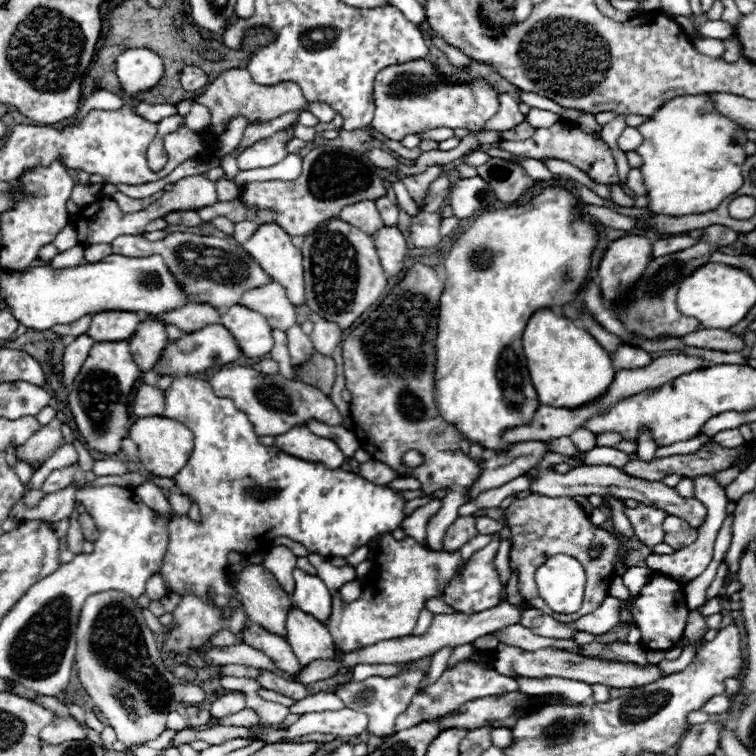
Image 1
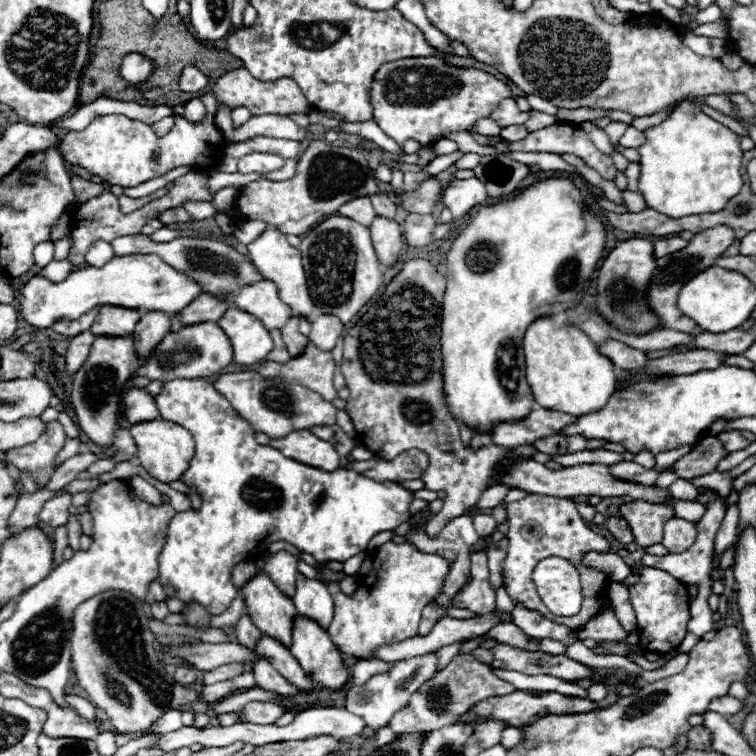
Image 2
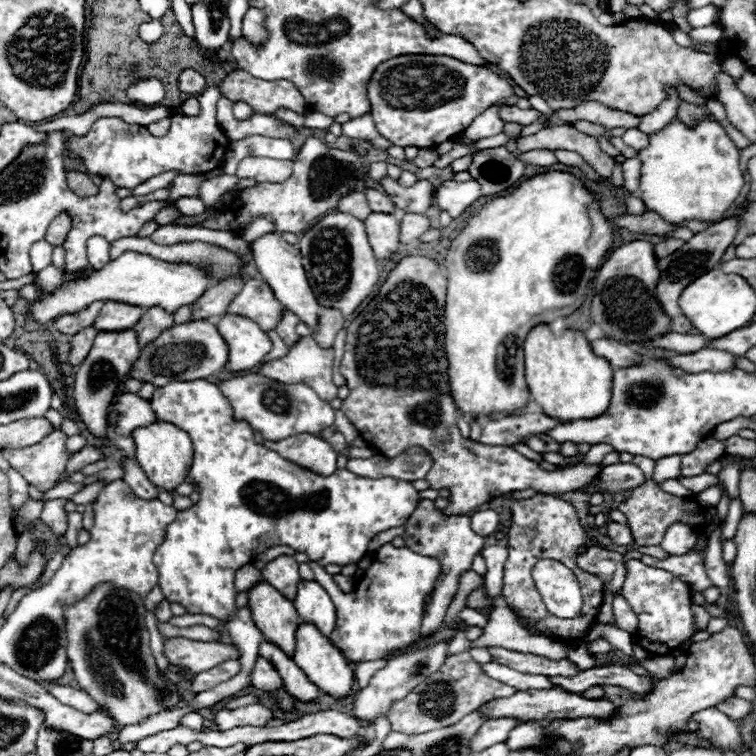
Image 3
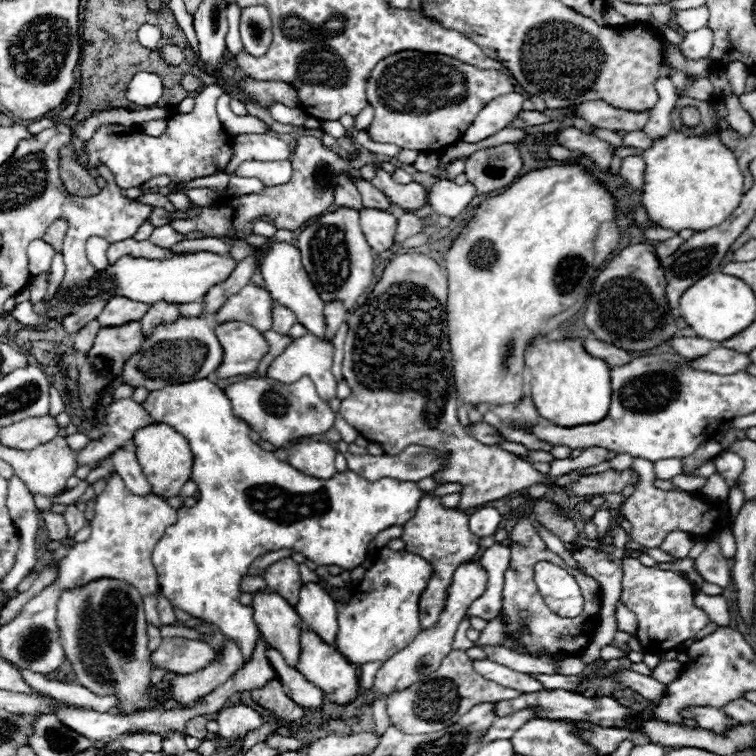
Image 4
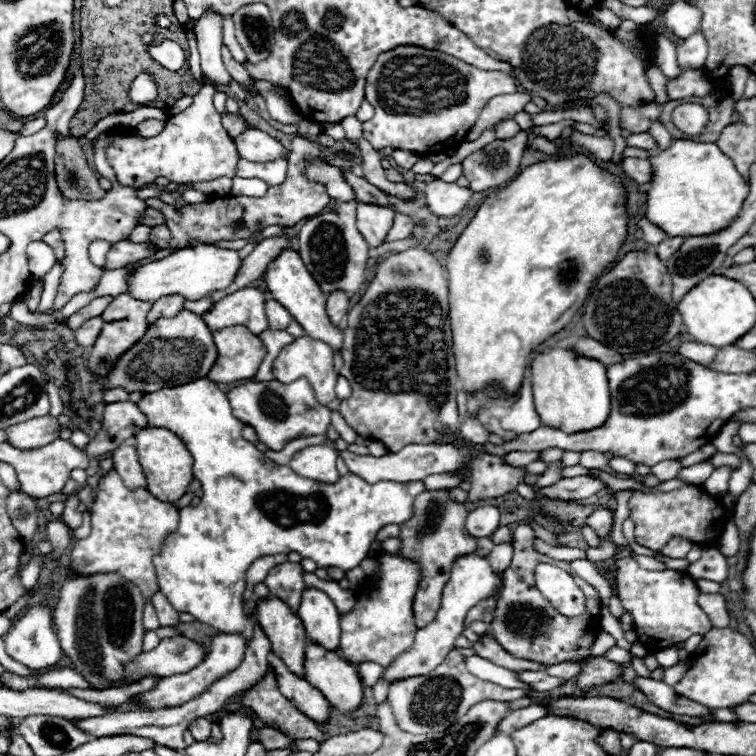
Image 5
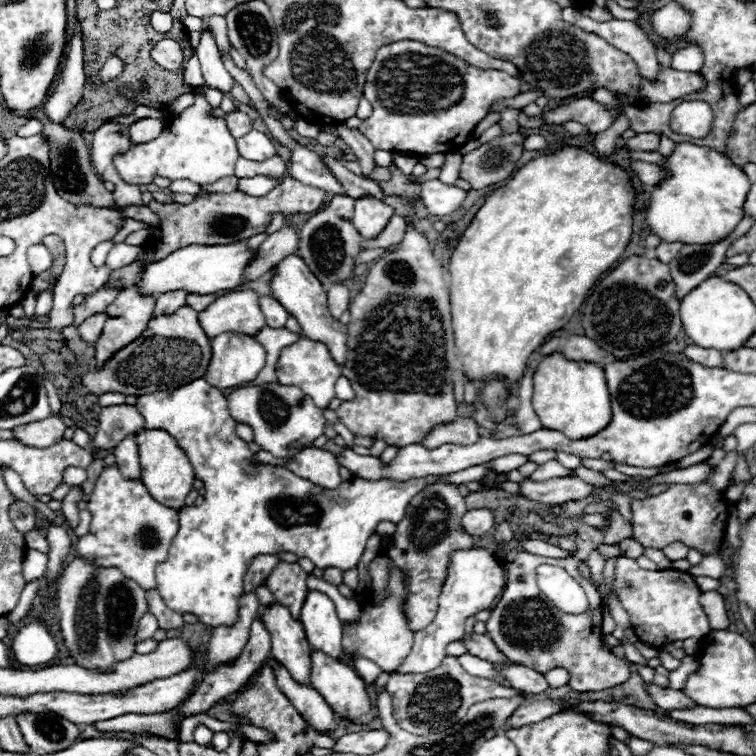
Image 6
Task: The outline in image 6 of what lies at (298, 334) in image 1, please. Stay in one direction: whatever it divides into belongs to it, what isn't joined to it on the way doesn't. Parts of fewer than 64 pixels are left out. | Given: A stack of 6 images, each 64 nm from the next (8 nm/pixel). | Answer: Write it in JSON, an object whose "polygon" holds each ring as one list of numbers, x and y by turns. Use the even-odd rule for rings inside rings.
{"polygon":[[260,296,260,308,264,312,264,318,266,318,266,324,270,328,282,328,288,320,288,312,286,308,272,296]]}

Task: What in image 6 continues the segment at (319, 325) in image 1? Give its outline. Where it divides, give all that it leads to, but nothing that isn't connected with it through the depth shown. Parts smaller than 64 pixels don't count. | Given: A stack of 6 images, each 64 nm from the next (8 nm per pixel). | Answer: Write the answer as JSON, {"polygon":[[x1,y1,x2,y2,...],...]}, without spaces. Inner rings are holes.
{"polygon":[[332,284,328,288,328,312,340,320,340,316,350,306,350,290,344,284]]}

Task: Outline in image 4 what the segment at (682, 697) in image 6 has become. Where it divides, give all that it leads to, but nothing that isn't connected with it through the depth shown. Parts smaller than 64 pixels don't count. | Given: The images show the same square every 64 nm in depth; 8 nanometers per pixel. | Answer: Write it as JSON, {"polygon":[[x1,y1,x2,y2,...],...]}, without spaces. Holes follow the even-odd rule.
{"polygon":[[620,670,616,674,610,674,612,678,616,678,620,684,624,684,626,688,638,692,642,698,646,700,660,700,662,694,664,694,664,684,654,680,652,676,644,676,644,674,638,674,638,672,632,672,632,670],[712,706,684,710,682,716,696,720,700,728,708,728,710,732,718,732,718,736,722,736,722,732,728,732,732,726,736,726,734,720,730,720,722,710,712,708]]}

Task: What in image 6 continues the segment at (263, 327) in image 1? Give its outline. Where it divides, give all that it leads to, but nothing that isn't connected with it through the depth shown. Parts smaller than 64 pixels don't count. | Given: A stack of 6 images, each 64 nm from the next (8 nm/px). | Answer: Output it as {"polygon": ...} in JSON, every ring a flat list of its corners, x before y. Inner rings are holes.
{"polygon":[[224,332,212,340,212,360,204,378,212,386,224,390,240,382,252,382,264,362,266,352,254,336]]}

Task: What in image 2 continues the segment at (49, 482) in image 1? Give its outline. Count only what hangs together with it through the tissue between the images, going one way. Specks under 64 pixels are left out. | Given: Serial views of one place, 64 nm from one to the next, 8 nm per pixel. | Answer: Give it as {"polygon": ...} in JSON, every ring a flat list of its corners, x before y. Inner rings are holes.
{"polygon":[[82,452,70,460,66,460,60,468,54,470,54,476,50,478,50,484,46,486,46,490,52,490,52,492,58,492,62,490,66,484,70,484,82,470,86,470,96,458,96,454,92,452]]}

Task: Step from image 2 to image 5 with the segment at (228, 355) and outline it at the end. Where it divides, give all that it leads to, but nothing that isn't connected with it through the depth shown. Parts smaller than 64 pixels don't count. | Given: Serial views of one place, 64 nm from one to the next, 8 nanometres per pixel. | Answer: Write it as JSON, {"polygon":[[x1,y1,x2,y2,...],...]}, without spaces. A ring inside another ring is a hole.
{"polygon":[[182,310,174,318,156,320,142,340,130,348,122,360,114,366,114,370,106,376,108,388,126,388,128,392,156,392,162,388,182,386,194,382,198,378,208,376,210,368,216,364,218,348,212,340,212,330,206,326,202,316]]}

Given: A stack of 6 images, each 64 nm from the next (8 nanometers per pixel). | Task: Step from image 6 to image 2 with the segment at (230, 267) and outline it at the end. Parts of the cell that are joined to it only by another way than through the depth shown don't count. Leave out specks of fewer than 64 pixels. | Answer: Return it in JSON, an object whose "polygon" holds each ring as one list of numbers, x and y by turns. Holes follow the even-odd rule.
{"polygon":[[132,254,114,256,102,268,86,266,70,272,62,282,54,284,40,272,34,274,24,286,16,288,22,318,36,328,50,328,58,320,74,320,96,306,120,306,134,310,158,310,176,314,188,306,198,294,200,286,182,272,168,266,156,254]]}

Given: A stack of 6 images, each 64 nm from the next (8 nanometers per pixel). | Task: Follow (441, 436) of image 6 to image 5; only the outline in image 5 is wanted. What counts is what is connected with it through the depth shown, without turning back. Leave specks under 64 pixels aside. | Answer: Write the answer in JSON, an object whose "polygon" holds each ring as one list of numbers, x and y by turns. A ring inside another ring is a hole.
{"polygon":[[468,418,466,422,462,422,460,434,462,434,462,438,466,438,474,444,484,444,490,440,490,432,476,418]]}

